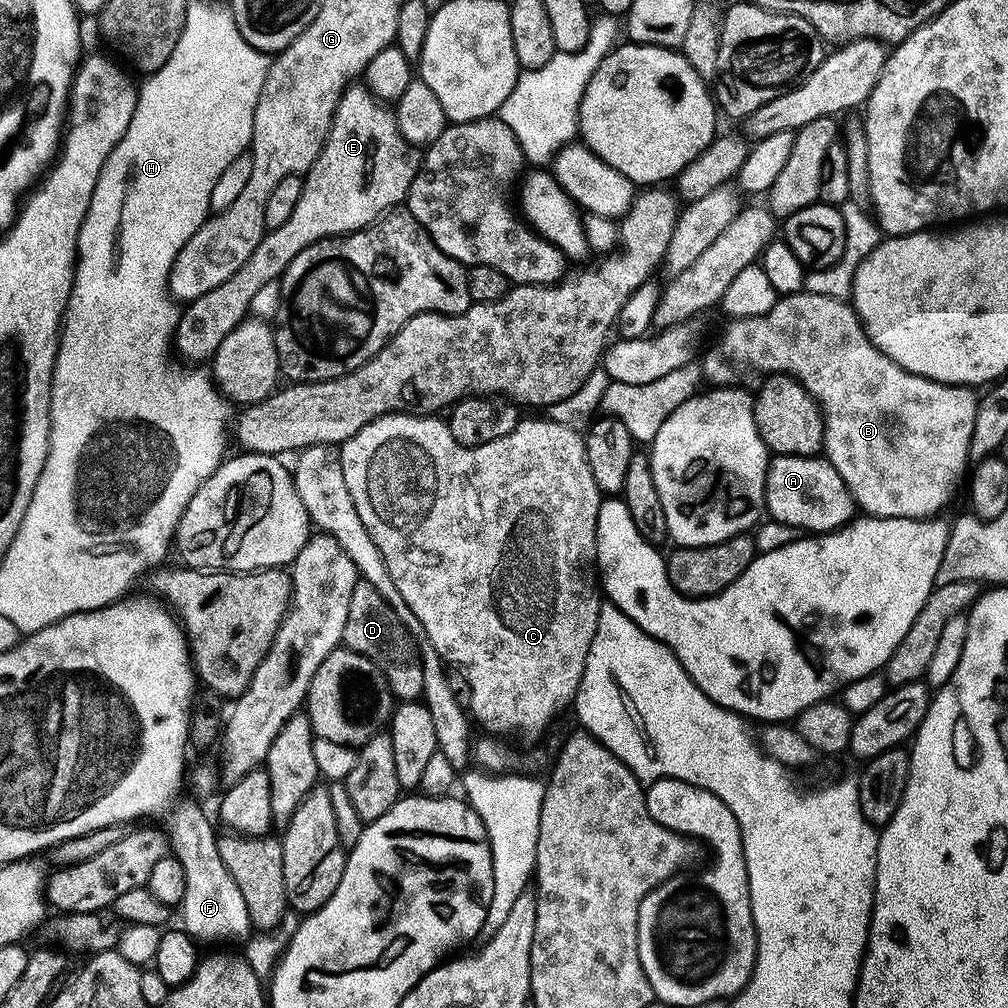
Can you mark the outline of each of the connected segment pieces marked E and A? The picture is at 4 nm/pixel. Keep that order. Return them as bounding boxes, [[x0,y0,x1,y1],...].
[[176,83,422,357],[764,455,854,534]]

